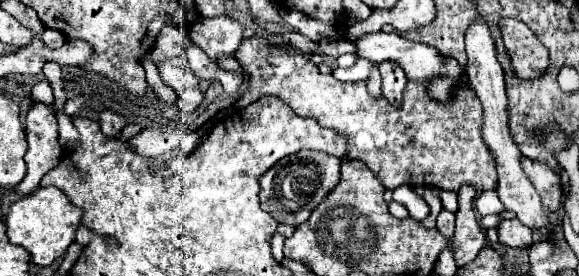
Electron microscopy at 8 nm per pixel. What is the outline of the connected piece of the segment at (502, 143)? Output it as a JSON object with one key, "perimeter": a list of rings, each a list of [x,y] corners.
{"perimeter":[[[476,16],[470,22],[470,26],[466,28],[466,54],[468,54],[468,64],[466,64],[468,86],[476,92],[476,96],[482,102],[482,110],[484,110],[482,140],[484,140],[486,148],[496,158],[496,170],[498,170],[496,192],[498,192],[504,208],[516,212],[520,222],[524,222],[528,228],[536,228],[536,230],[546,232],[550,226],[550,220],[546,216],[546,210],[540,202],[536,188],[532,186],[526,172],[522,170],[522,160],[520,160],[522,152],[514,144],[512,134],[510,134],[510,126],[508,126],[508,96],[506,96],[506,88],[504,88],[504,70],[496,58],[496,48],[494,48],[490,28],[484,22],[484,18],[480,18],[480,16]]]}

